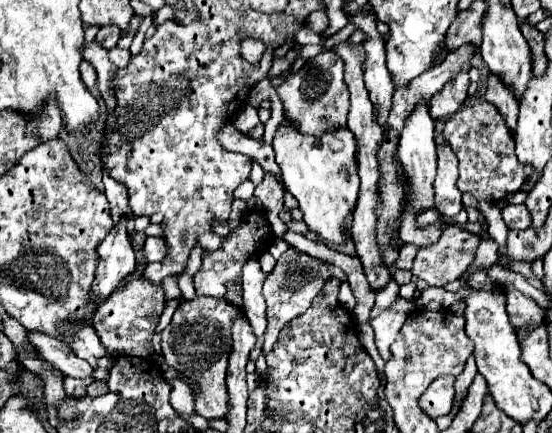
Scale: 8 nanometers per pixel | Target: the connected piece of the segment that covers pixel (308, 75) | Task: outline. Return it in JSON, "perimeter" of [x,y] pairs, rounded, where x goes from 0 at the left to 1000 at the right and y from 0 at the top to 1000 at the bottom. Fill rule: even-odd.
{"perimeter":[[[585,120],[563,134],[538,171],[520,180],[520,189],[502,203],[516,263],[531,277],[531,291],[538,300],[560,305],[567,314],[582,314],[607,296],[629,291],[632,208],[629,194],[621,189],[621,162],[625,148],[618,143],[618,134],[611,134],[611,125]],[[574,148],[585,148],[585,157],[578,157]]]}

